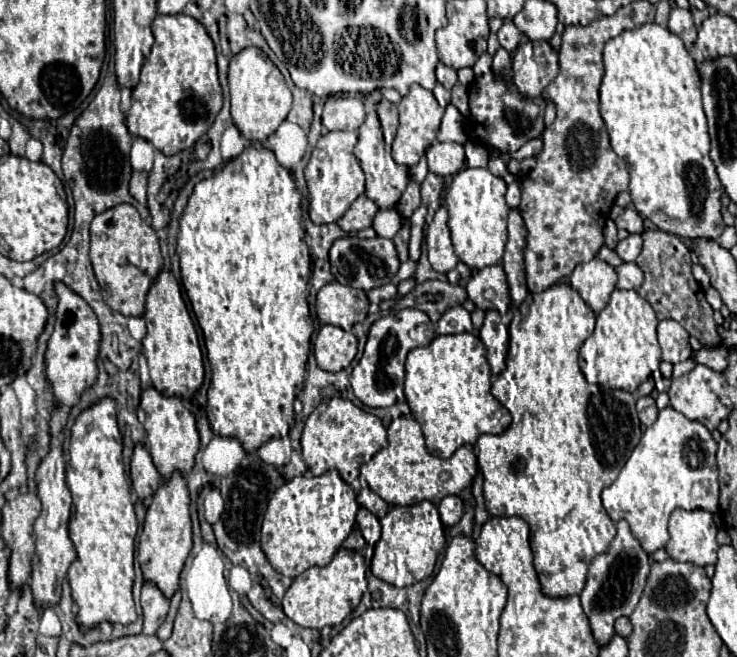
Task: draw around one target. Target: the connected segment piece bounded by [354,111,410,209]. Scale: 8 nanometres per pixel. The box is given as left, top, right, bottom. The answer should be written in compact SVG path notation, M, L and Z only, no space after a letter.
M370 111L364 119L364 123L358 129L358 143L354 147L354 155L360 161L360 167L366 175L366 195L380 207L380 209L392 209L396 207L400 195L404 193L410 177L408 177L408 167L394 163L392 155L386 155L386 145L380 129L380 121L376 111Z

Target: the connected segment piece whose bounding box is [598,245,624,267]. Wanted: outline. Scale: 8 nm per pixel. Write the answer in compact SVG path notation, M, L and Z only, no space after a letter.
M606 245L600 249L600 253L598 253L598 257L602 259L602 261L606 261L608 265L612 265L612 267L618 267L618 265L622 265L624 261L622 259L618 259L618 255L616 255L616 251L612 251L612 249L608 249Z

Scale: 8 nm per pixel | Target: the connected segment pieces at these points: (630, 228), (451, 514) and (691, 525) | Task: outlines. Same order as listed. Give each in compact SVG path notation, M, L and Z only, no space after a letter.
M624 209L616 219L614 219L618 229L626 229L628 233L642 233L642 217L638 215L636 209Z
M448 495L442 499L442 503L438 505L438 513L440 513L440 519L446 527L450 525L456 525L464 513L464 503L458 495Z
M674 509L668 523L670 541L666 543L666 553L670 559L680 563L694 563L708 567L716 563L716 525L712 515L702 509L684 511Z

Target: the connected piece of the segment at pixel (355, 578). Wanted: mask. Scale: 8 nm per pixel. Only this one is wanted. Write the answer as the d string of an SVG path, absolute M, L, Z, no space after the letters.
M338 549L332 561L324 567L310 567L298 575L282 597L284 613L302 627L322 629L342 623L360 603L366 591L366 563L358 551Z

